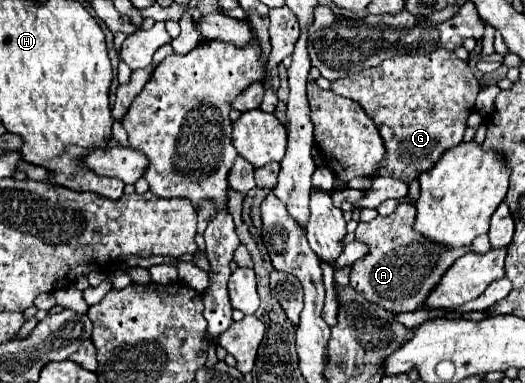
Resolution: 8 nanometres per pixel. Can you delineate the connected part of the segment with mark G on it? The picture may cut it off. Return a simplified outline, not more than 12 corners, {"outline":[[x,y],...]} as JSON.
{"outline":[[446,48],[332,82],[410,186],[462,142],[480,84]]}

